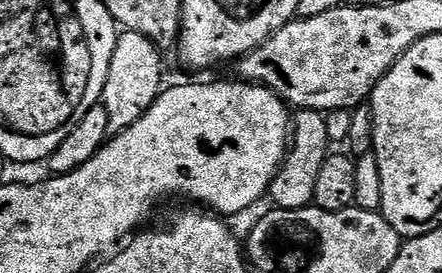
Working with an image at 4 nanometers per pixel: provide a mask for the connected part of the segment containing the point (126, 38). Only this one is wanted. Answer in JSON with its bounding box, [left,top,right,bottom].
[101,30,163,133]

